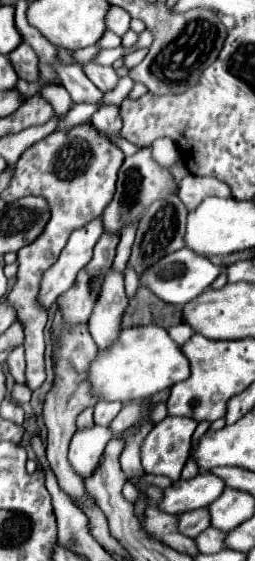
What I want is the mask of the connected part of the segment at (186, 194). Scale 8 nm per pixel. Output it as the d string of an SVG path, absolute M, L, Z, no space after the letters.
M187 174L179 182L179 194L177 196L187 206L187 210L191 212L207 196L217 196L217 190L229 190L229 186L223 184L221 180L215 180L215 178L201 178L201 176Z

